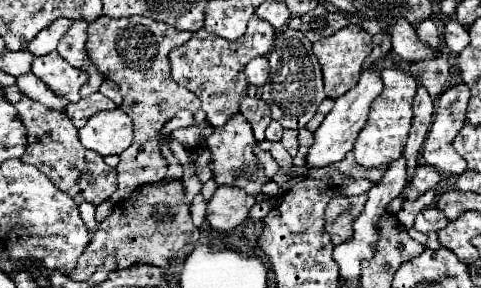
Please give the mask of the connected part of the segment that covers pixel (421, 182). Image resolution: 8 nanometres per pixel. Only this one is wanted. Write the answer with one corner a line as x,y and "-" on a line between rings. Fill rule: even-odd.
418,165
416,173
414,173
414,179
412,179
412,185
406,189
404,195
406,195
406,199
414,201
422,193
434,189
440,181
442,181
442,175
432,165

